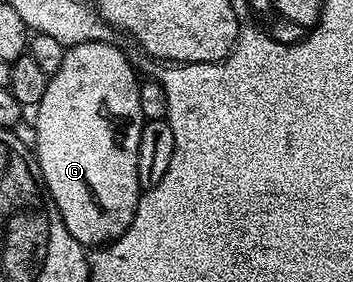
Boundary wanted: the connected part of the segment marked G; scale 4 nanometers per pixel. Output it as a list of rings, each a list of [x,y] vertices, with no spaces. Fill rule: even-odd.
[[[108,40],[66,47],[61,68],[48,77],[45,96],[41,96],[33,118],[37,134],[33,153],[39,161],[41,176],[65,228],[84,248],[98,248],[120,238],[133,220],[141,193],[137,180],[137,148],[145,121],[139,95],[141,78],[113,43]]]

